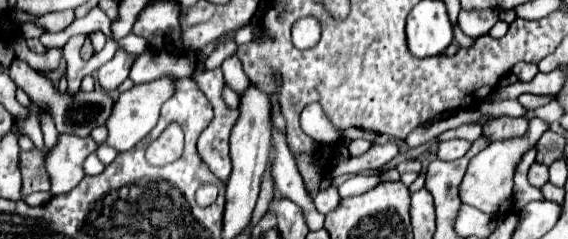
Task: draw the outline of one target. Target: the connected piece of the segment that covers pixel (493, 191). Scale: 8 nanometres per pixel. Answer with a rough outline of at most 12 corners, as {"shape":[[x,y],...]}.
{"shape":[[548,124],[492,142],[470,160],[460,200],[488,216],[512,212],[512,176]]}

